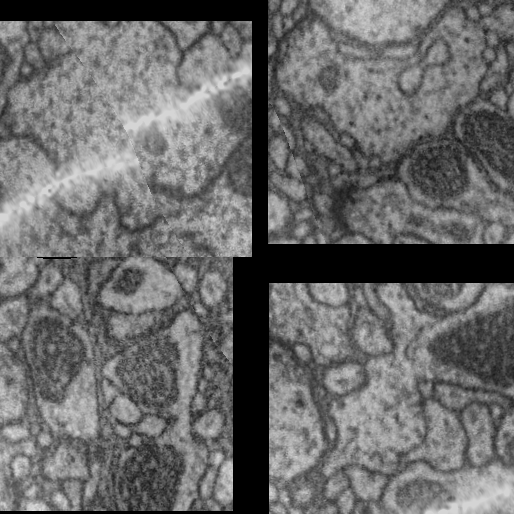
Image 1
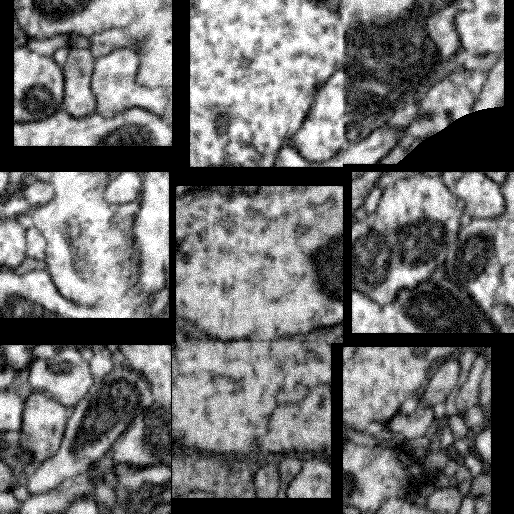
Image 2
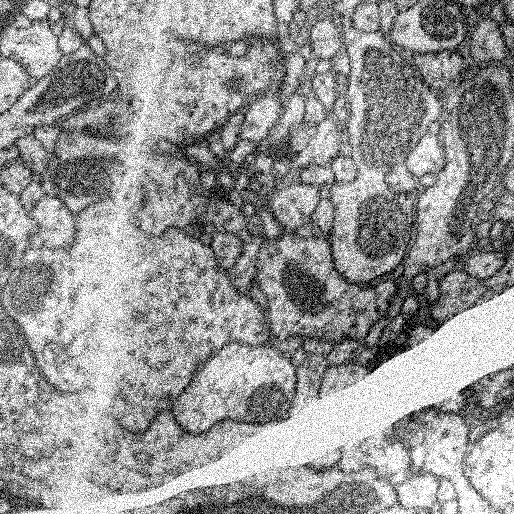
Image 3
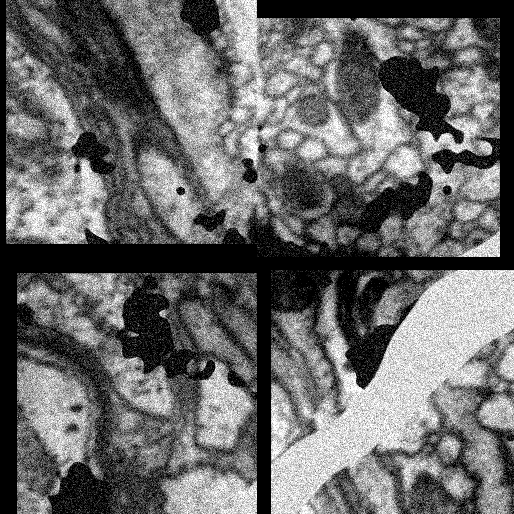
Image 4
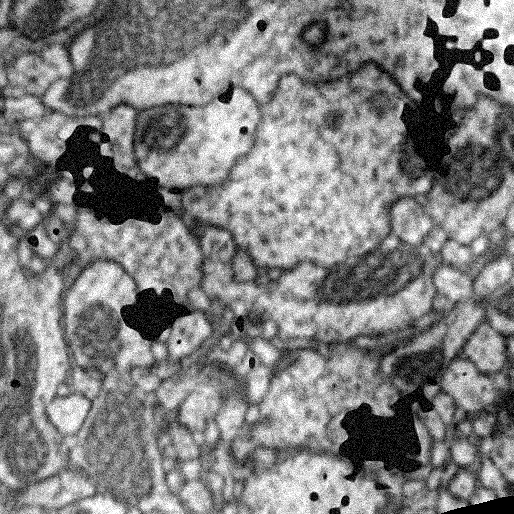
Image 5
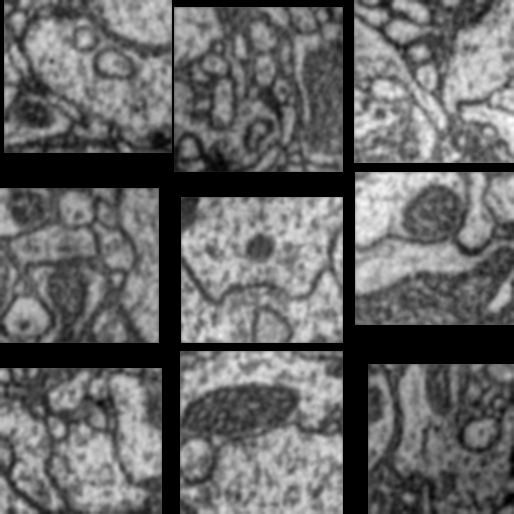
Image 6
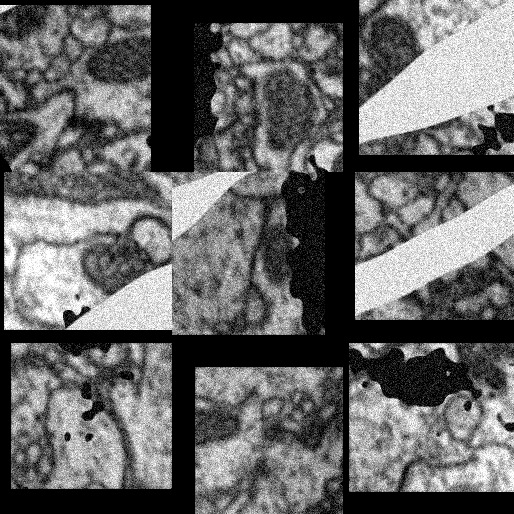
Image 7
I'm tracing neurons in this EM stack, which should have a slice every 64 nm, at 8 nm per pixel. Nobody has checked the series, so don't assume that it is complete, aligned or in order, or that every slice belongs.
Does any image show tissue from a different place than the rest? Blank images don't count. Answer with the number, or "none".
4

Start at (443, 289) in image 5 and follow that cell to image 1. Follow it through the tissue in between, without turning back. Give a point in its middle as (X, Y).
(495, 233)

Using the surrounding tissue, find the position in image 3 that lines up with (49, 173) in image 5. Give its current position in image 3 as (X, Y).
(402, 427)

